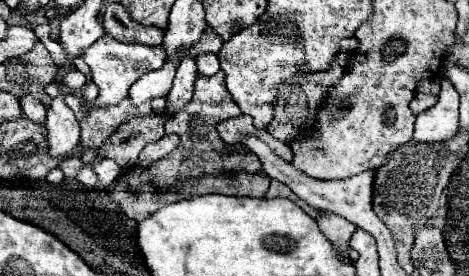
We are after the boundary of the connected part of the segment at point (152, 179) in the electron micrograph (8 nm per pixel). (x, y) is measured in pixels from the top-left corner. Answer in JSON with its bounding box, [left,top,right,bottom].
[112,72,264,190]

